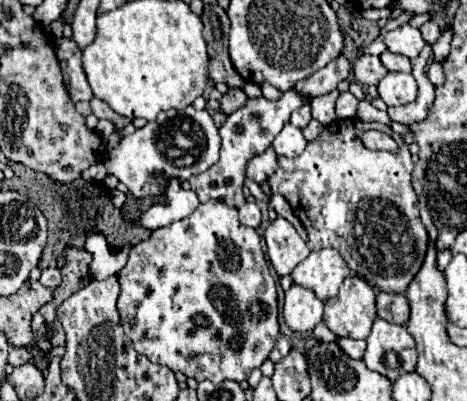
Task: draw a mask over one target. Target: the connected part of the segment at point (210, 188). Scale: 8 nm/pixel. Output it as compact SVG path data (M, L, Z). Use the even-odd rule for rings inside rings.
M293 88L287 90L281 100L277 102L269 102L265 98L255 98L249 100L243 108L235 110L231 116L227 116L225 124L219 128L219 136L221 136L221 154L219 154L219 162L215 162L213 166L209 166L205 172L195 174L189 178L191 190L199 196L199 202L207 202L207 200L225 200L227 206L233 208L241 208L245 204L245 196L243 196L243 182L245 182L245 166L247 162L257 156L263 154L273 138L281 132L281 128L289 122L289 116L293 110L297 110L299 106L305 104L305 98L299 96Z

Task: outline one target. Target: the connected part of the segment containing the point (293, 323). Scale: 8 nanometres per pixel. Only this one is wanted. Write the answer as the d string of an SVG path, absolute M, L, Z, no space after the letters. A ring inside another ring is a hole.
M293 284L285 292L283 318L295 332L313 330L313 326L323 320L323 302L315 296L313 290Z

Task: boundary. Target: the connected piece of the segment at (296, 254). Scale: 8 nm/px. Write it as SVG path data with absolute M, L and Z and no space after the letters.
M285 218L273 220L263 236L267 242L269 260L279 276L291 274L293 268L311 252L295 226Z

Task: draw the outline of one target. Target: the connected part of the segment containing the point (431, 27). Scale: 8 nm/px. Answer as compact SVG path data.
M427 20L427 22L421 26L421 34L423 34L423 40L425 40L427 44L435 44L437 38L441 36L441 28L439 28L439 24L437 24L435 20Z

